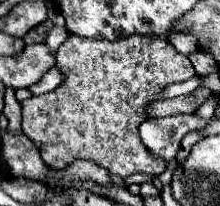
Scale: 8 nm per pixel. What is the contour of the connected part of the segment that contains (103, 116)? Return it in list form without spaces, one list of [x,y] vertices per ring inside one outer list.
[[[69,35],[61,47],[57,49],[57,65],[63,71],[63,83],[45,95],[31,97],[23,101],[23,133],[37,143],[41,157],[51,169],[65,169],[77,159],[87,159],[109,173],[119,175],[121,179],[133,173],[145,173],[151,177],[159,177],[167,165],[161,157],[147,151],[139,137],[139,125],[147,119],[149,103],[157,101],[159,93],[179,81],[195,77],[195,69],[185,55],[175,51],[175,47],[167,39],[151,37],[151,35],[131,35],[121,41],[87,41],[85,37]]]

